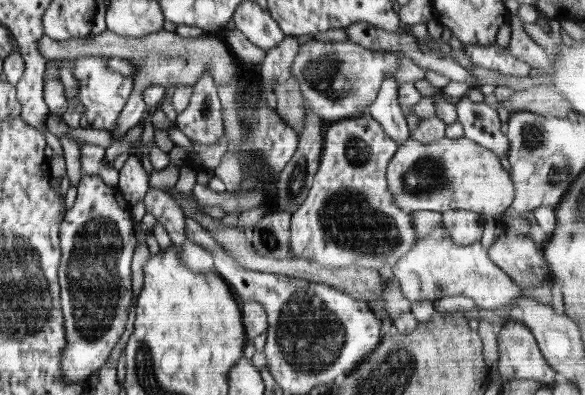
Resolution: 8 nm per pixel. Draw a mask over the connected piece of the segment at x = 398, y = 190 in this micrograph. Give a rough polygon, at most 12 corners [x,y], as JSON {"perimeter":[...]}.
{"perimeter":[[465,137],[408,139],[388,163],[396,206],[500,214],[505,161]]}

